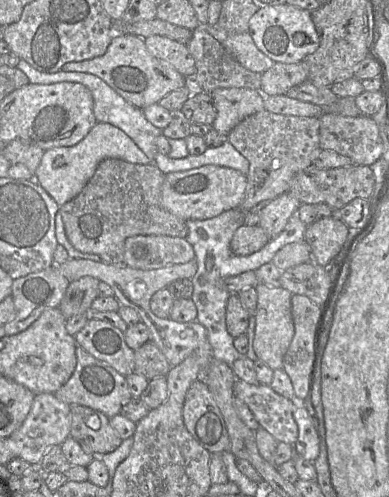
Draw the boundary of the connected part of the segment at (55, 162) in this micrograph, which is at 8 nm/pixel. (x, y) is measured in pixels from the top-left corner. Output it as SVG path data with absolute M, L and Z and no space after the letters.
M97 122L77 144L46 150L36 169L35 180L61 207L81 192L95 173L99 163L106 158L122 159L134 164L152 163L148 156L123 130L111 123Z

